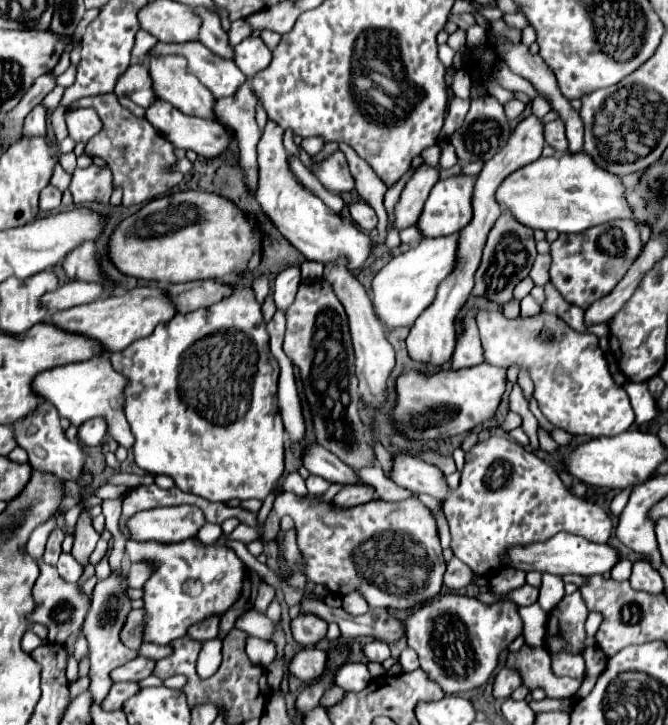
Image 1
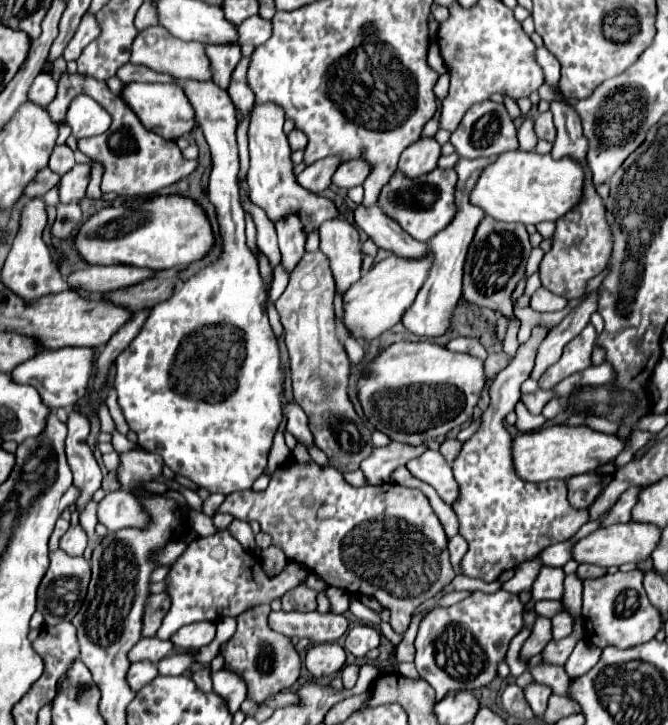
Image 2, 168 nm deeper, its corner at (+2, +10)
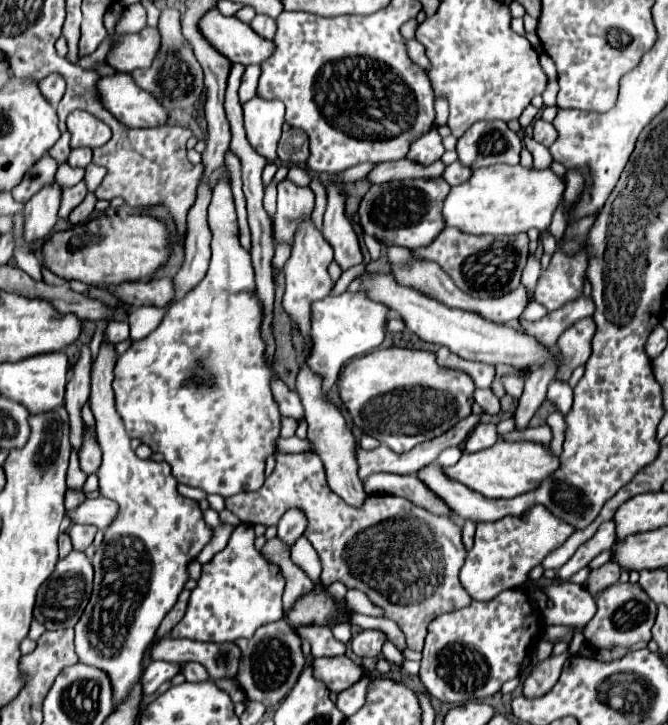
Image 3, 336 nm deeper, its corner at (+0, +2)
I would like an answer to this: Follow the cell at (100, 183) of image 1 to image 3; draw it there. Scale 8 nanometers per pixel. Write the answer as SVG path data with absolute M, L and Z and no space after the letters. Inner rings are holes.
M79 182L79 184L71 186L71 188L63 188L61 208L59 208L59 218L65 218L65 220L67 220L67 216L73 212L73 208L77 208L77 206L83 202L85 194L87 194L87 186L85 186L85 182Z

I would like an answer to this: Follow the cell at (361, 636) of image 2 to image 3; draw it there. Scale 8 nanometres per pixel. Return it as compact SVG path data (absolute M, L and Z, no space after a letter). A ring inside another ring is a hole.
M363 630L351 640L351 646L359 658L375 658L381 654L385 638L381 630Z

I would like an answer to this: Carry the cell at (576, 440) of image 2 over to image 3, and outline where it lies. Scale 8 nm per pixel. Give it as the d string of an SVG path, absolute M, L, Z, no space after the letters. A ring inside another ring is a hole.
M499 440L491 448L485 448L475 454L463 454L455 466L443 468L443 472L473 492L483 494L485 498L515 498L519 494L535 490L547 476L559 468L559 458L551 456L547 446L535 442L507 442Z

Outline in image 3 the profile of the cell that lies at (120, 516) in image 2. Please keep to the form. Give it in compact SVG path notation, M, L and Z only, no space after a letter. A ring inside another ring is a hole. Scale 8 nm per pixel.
M103 496L93 498L93 500L87 498L83 504L67 512L73 524L93 524L99 530L107 528L113 522L115 514L117 514L117 504Z

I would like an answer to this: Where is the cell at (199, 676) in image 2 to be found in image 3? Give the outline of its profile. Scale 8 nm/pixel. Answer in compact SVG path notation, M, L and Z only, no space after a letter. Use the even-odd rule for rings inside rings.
M185 662L183 664L183 676L187 682L201 682L201 680L207 680L207 672L201 664L197 662Z

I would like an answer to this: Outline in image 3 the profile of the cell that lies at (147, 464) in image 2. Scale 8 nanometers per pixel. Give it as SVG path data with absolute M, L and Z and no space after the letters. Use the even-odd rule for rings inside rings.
M103 342L91 368L89 404L95 416L97 440L103 450L103 462L95 472L99 478L99 492L105 498L115 500L119 504L119 512L113 524L105 530L105 540L101 542L101 546L93 556L95 584L93 584L91 600L81 620L75 626L75 652L79 656L79 662L109 672L109 678L113 682L113 696L115 700L123 700L129 694L131 686L141 676L141 662L143 662L145 650L155 638L155 632L161 620L173 608L173 604L177 602L177 596L183 592L185 582L189 580L187 566L197 558L197 554L205 548L205 544L211 542L213 530L205 524L199 502L185 498L177 492L177 480L171 476L169 464L155 462L155 460L141 460L135 454L135 450L129 446L129 436L123 428L121 416L115 410L115 398L111 388L115 360L117 360L115 346Z

